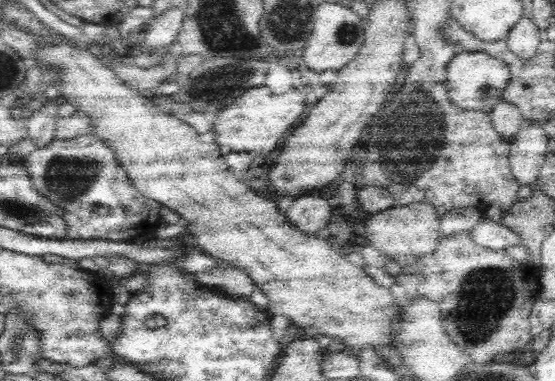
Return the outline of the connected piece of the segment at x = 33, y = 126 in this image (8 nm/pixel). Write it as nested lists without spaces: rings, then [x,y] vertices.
[[[58,99],[49,100],[39,111],[34,111],[26,119],[26,127],[30,140],[36,148],[46,148],[54,139],[54,129],[58,120]]]

